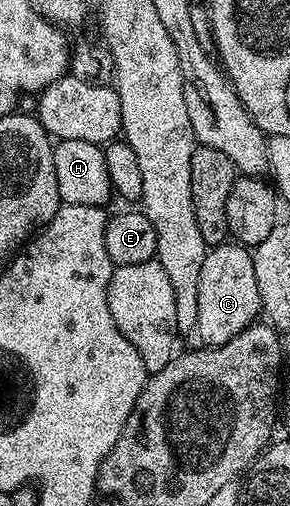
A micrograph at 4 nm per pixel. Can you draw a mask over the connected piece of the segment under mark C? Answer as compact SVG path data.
M240 244L229 245L206 249L203 268L199 268L199 320L195 337L205 348L227 344L227 340L254 325L262 313L252 253Z

